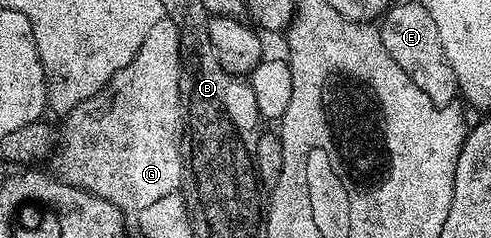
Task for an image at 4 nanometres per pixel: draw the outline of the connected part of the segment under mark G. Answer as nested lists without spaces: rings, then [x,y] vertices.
[[[162,18],[153,23],[151,34],[143,38],[143,46],[133,53],[127,66],[113,75],[94,96],[81,100],[64,113],[65,125],[59,128],[59,143],[51,156],[56,179],[111,202],[125,214],[140,214],[157,199],[178,191],[183,184],[183,148],[177,145],[179,117],[183,112],[180,77],[179,34],[168,18]]]

